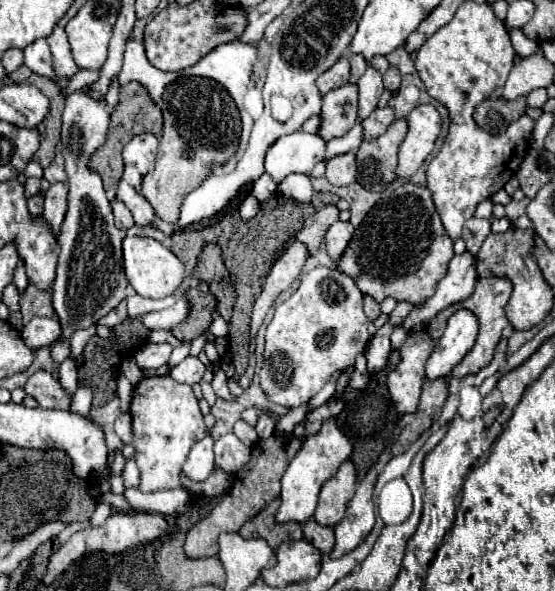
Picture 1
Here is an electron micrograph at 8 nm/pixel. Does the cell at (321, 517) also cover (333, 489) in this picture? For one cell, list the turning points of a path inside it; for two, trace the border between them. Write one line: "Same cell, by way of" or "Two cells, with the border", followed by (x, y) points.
Same cell, by way of (329, 503)

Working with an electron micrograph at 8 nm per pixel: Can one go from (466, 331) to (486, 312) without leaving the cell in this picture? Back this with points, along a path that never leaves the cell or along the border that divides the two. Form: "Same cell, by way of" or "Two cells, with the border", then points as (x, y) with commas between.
Two cells, with the border (436, 340), (443, 336), (447, 321), (455, 311), (468, 309), (477, 316), (479, 332), (475, 345), (461, 359), (461, 362), (453, 367), (450, 376)

